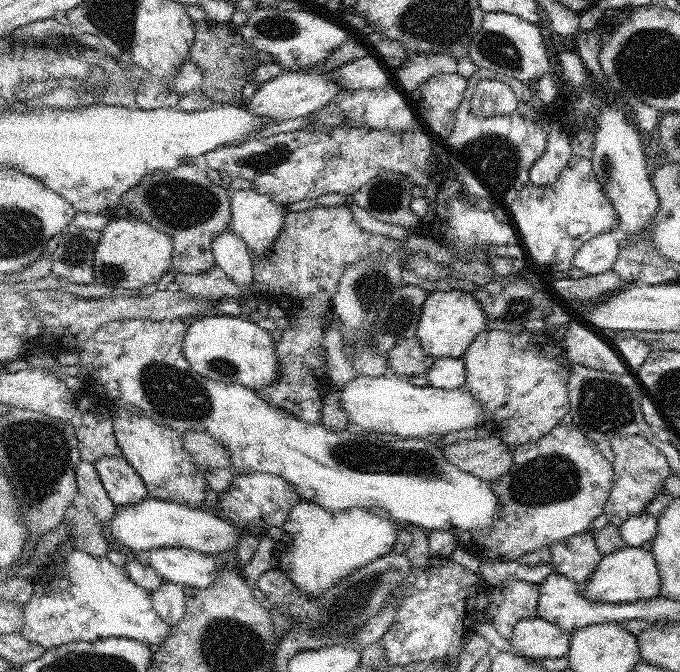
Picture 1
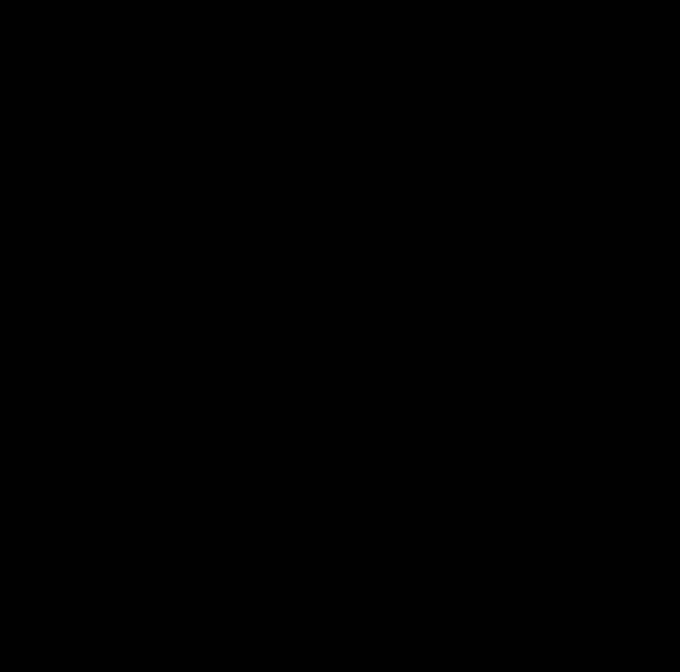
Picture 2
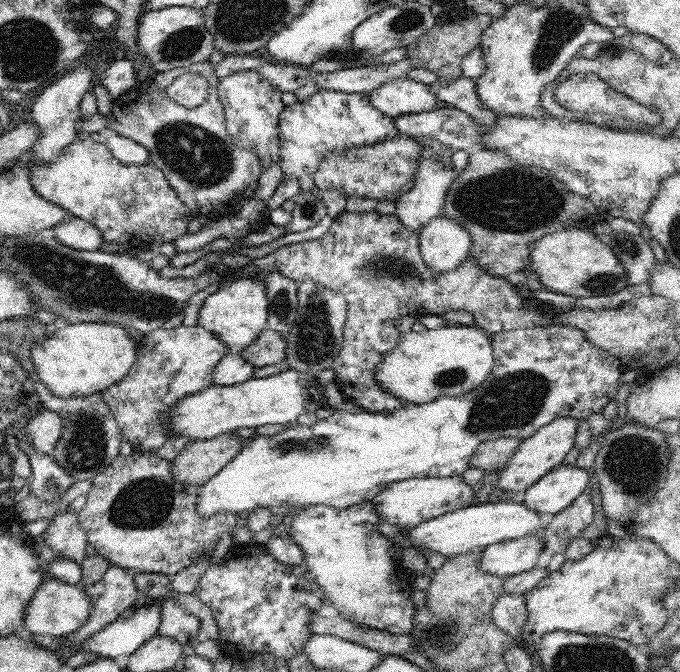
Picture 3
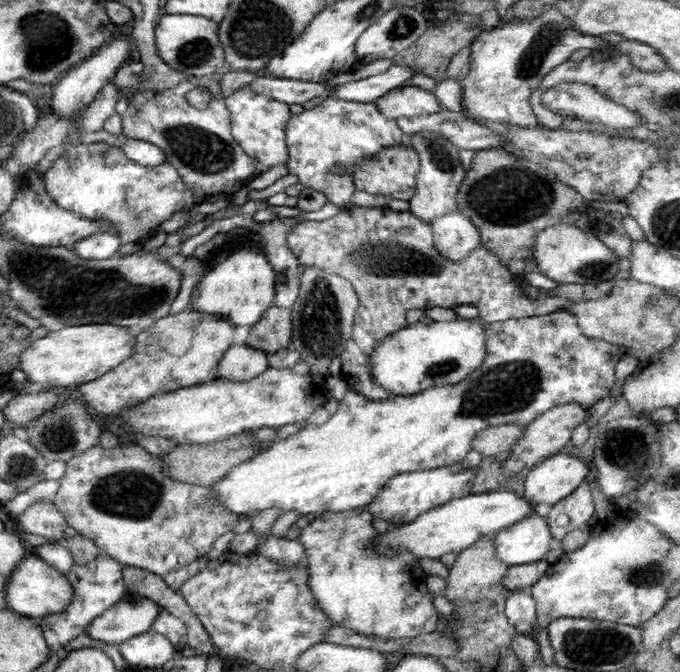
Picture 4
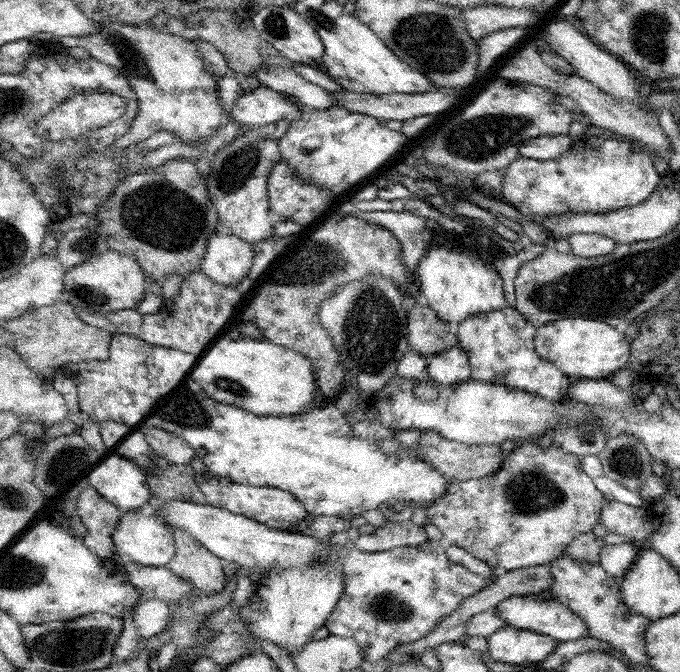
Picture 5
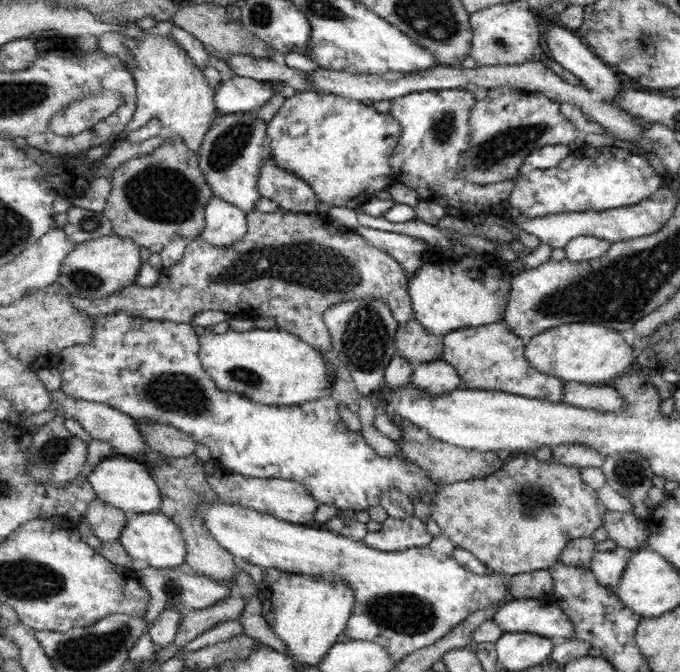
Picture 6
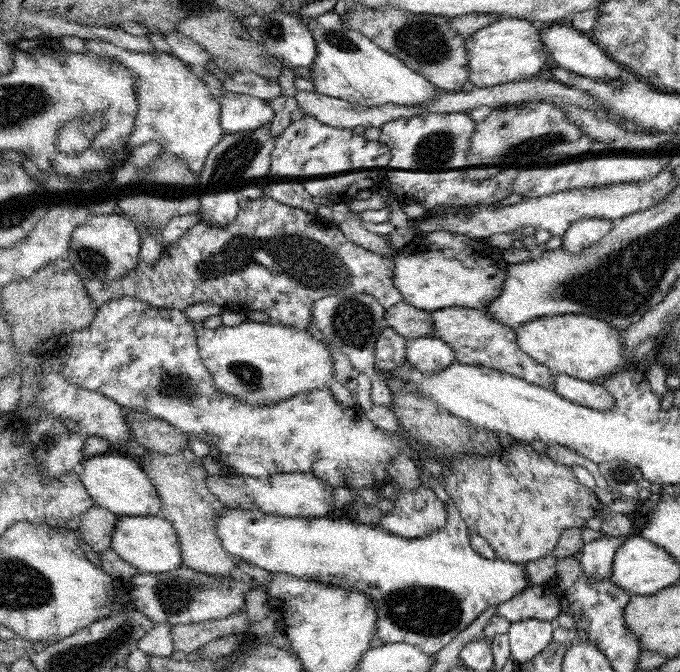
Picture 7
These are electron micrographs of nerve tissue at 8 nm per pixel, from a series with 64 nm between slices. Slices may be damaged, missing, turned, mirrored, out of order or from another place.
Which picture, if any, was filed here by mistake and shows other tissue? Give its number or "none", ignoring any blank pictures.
none

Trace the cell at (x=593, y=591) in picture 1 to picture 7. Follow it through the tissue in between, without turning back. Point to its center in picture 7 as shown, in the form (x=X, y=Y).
(x=641, y=567)

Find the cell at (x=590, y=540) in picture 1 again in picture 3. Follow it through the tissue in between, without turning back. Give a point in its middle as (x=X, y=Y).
(x=115, y=591)

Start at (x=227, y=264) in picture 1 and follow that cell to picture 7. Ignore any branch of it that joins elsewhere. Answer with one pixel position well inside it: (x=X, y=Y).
(x=219, y=204)

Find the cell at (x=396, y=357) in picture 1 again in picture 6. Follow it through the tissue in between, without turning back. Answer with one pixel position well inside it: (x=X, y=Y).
(x=418, y=345)

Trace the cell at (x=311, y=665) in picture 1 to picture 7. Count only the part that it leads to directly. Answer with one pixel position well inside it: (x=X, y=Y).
(x=397, y=663)

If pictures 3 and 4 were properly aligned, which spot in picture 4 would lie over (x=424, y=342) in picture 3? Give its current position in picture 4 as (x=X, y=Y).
(x=425, y=332)

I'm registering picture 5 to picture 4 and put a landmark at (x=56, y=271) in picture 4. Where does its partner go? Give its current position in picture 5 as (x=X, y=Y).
(x=631, y=266)

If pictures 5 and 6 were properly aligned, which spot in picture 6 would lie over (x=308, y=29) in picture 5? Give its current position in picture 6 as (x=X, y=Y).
(x=297, y=17)

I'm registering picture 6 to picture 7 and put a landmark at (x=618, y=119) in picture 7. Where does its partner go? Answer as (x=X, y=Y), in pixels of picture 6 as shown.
(x=605, y=115)

